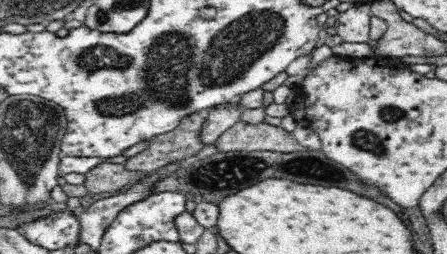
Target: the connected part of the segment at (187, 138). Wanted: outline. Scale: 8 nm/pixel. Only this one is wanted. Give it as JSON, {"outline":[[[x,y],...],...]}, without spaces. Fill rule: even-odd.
{"outline":[[[199,112],[185,116],[174,130],[153,136],[143,150],[123,159],[124,168],[147,175],[172,161],[190,161],[204,147],[198,138],[202,123]]]}

